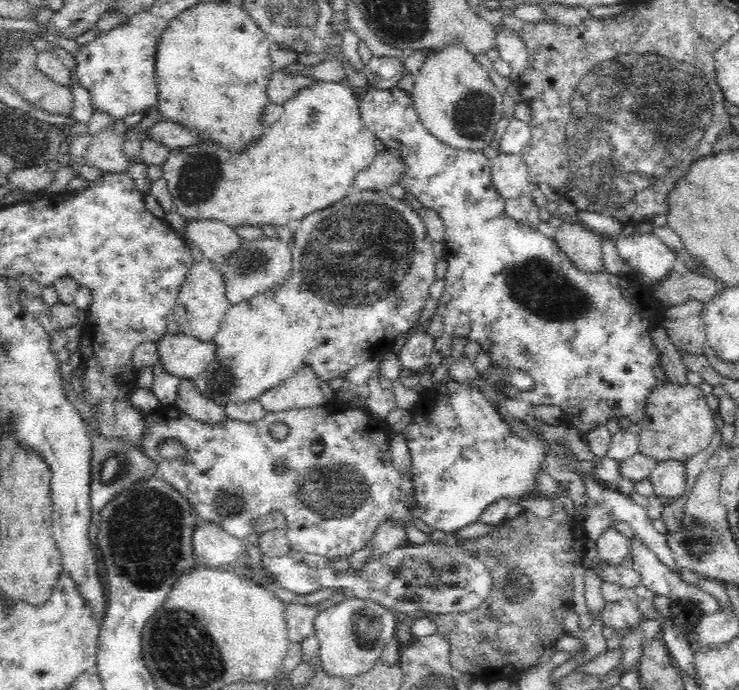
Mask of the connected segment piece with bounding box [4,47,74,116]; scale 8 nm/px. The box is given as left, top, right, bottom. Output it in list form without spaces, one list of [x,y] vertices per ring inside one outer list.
[[[28,47],[17,54],[19,60],[7,80],[32,106],[54,114],[70,116],[74,112],[72,88],[54,82],[36,66],[38,51]]]

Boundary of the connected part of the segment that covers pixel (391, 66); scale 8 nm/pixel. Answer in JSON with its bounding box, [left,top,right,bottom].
[362,56,405,90]

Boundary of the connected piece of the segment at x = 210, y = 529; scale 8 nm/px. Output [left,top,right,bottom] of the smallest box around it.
[193,518,246,569]

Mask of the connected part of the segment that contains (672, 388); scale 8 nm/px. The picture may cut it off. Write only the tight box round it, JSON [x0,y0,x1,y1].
[637,382,716,465]

